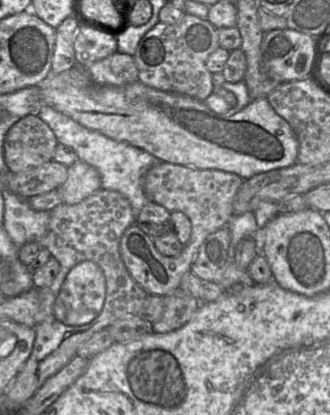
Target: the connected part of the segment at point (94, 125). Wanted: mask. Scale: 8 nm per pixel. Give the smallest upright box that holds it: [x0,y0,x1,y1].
[36,63,299,180]

